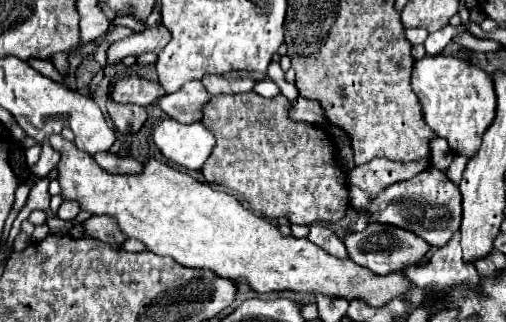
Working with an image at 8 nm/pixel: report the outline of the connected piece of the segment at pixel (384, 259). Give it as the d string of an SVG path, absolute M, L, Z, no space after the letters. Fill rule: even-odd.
M370 223L364 231L346 235L344 245L348 249L350 259L354 259L358 265L372 269L376 275L388 275L394 271L404 271L404 267L408 265L418 265L430 251L430 245L416 233L384 223Z

